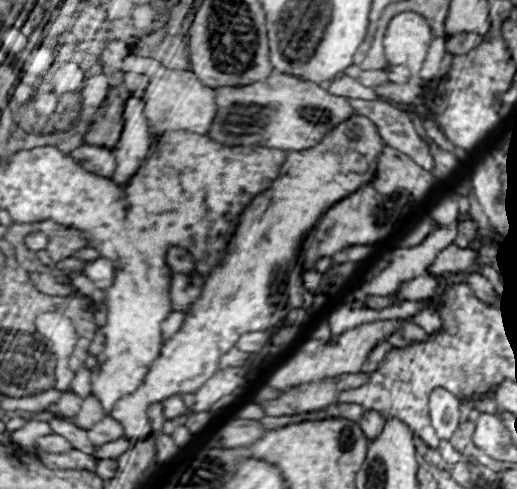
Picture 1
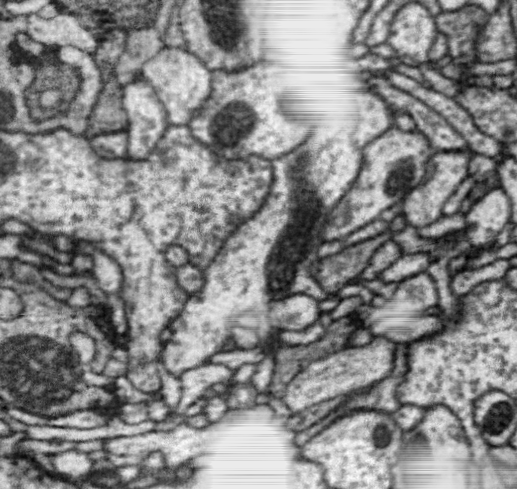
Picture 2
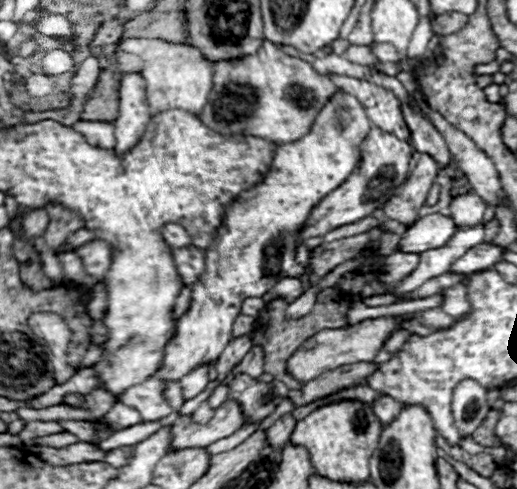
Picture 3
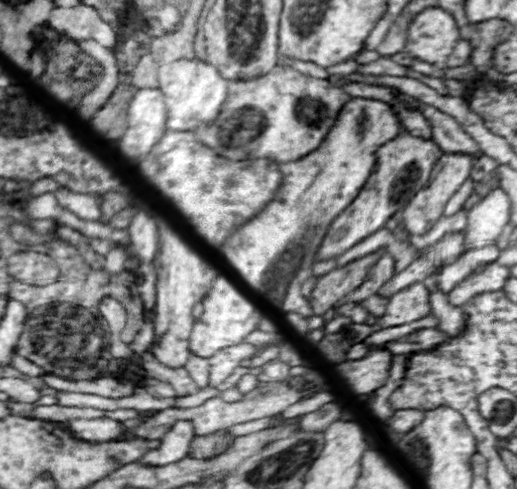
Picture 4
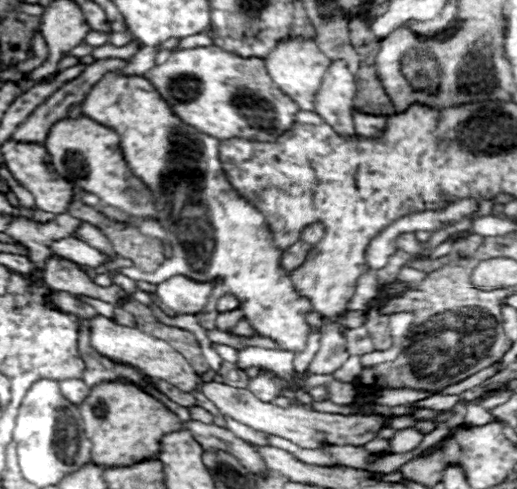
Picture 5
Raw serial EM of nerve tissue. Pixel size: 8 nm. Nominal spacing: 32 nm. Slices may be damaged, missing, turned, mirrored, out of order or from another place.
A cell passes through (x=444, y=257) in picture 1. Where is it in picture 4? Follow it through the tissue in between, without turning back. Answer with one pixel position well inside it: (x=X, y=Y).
(x=492, y=278)

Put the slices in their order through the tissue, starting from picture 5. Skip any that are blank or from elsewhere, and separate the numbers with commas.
5, 2, 4, 3, 1

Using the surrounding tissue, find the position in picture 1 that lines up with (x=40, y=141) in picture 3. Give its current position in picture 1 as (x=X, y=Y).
(x=36, y=165)

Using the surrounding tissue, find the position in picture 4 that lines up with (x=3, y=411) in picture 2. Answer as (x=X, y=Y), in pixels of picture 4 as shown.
(x=31, y=376)

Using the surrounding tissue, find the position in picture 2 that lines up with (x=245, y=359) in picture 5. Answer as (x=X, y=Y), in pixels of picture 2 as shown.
(x=229, y=377)

